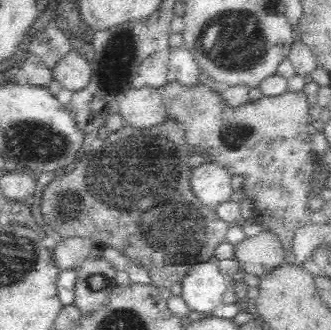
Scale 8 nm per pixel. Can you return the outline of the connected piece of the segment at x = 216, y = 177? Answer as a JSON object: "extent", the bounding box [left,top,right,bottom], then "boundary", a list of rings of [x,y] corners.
{"extent":[191,161,231,208],"boundary":[[[206,161],[192,169],[191,189],[203,204],[215,208],[231,199],[231,176],[222,167]]]}

